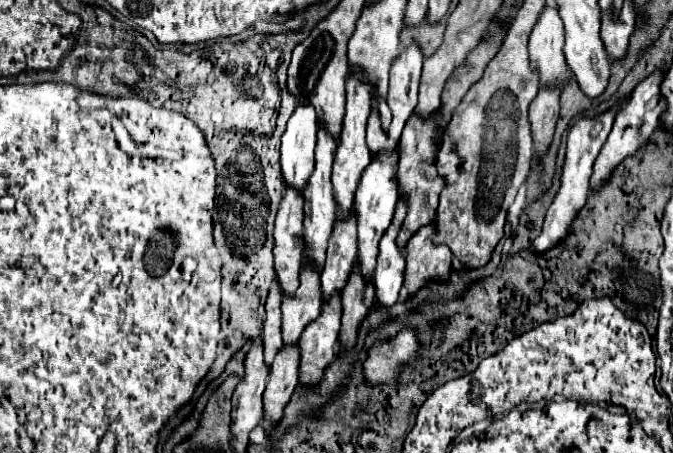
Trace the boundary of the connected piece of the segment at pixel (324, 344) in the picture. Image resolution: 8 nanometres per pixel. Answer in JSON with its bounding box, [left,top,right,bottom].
[300,291,342,385]

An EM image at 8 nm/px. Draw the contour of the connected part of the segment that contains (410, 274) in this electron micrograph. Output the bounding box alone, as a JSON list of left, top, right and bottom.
[404,223,452,295]

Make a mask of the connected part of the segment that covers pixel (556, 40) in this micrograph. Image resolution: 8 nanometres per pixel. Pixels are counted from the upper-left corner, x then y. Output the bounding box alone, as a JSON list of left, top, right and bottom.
[530,7,568,85]

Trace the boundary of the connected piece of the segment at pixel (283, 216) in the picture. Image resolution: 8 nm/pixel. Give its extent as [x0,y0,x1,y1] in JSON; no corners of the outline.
[274,191,302,295]

